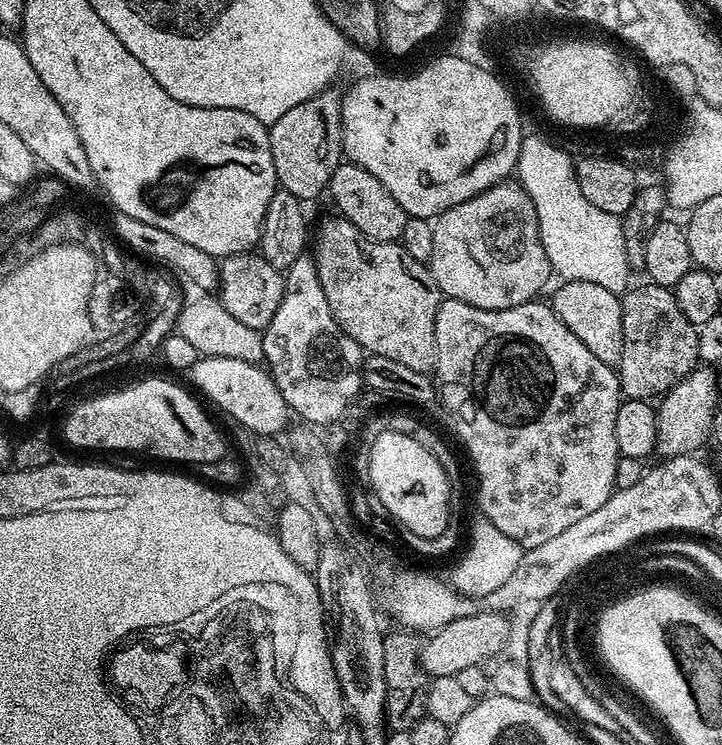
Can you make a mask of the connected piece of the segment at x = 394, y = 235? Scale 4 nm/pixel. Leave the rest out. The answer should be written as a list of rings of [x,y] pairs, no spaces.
[[[351,162],[340,163],[334,170],[334,174],[330,174],[326,196],[327,199],[332,199],[333,206],[337,208],[333,209],[343,219],[358,226],[358,230],[362,230],[362,234],[366,234],[366,238],[374,242],[397,243],[402,229],[410,219],[406,210],[402,210],[402,206],[394,202],[390,192],[378,182],[378,178],[374,178],[374,174],[370,174],[370,170]]]

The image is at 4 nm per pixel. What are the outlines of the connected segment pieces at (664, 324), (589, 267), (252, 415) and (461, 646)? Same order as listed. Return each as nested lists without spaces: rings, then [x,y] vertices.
[[[651,282],[643,283],[627,289],[621,297],[623,348],[616,369],[625,399],[649,401],[668,392],[697,367],[700,359],[697,327],[680,310],[675,293]]]
[[[525,135],[520,141],[515,179],[530,194],[530,202],[534,202],[534,210],[538,214],[538,230],[542,238],[542,246],[546,250],[546,258],[550,262],[553,273],[561,281],[577,280],[578,282],[598,282],[598,286],[606,286],[606,290],[620,294],[629,287],[628,272],[630,265],[624,241],[624,225],[621,217],[606,214],[606,210],[598,210],[582,194],[582,186],[578,186],[576,166],[573,157],[568,157],[564,148],[559,148],[552,140],[544,136]]]
[[[206,356],[197,359],[190,369],[192,380],[225,412],[233,416],[244,428],[249,428],[257,437],[275,437],[287,429],[290,409],[282,398],[271,375],[260,364],[242,362],[229,356]]]
[[[494,612],[473,614],[452,621],[432,632],[423,641],[420,649],[420,665],[429,677],[456,676],[458,670],[466,670],[466,666],[483,665],[484,660],[491,661],[505,651],[504,643],[508,640],[508,626],[510,627],[509,617]]]

